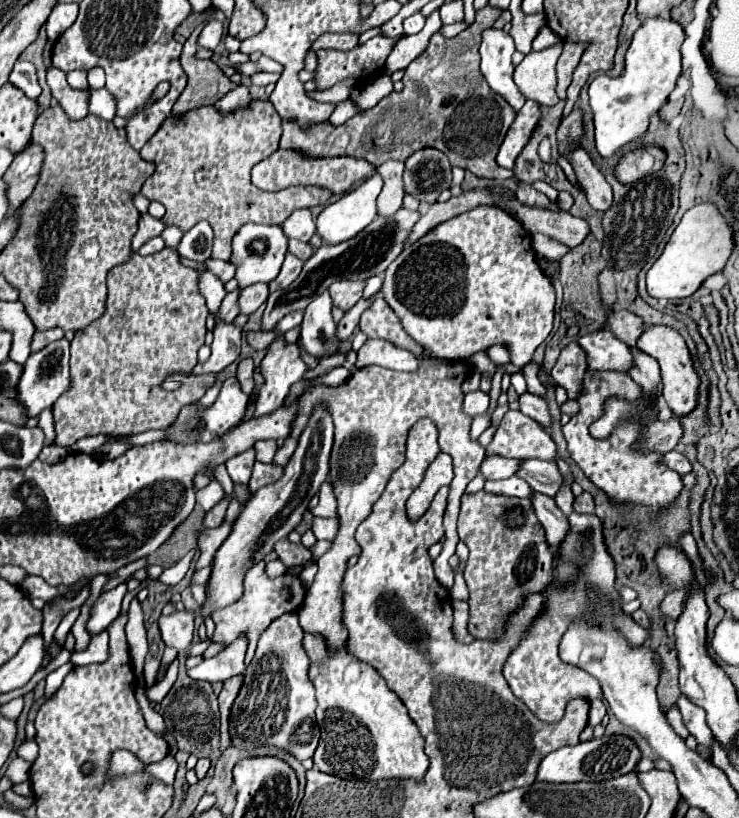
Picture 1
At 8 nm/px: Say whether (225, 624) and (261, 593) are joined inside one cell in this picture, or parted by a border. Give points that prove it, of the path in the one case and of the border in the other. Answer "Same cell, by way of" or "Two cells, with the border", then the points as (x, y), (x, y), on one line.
Same cell, by way of (240, 625)

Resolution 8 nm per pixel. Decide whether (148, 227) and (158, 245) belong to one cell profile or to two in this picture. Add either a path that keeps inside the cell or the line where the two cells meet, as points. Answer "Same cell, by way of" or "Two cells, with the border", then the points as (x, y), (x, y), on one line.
Two cells, with the border (138, 252), (142, 248), (142, 245), (145, 245), (150, 239), (160, 236)

